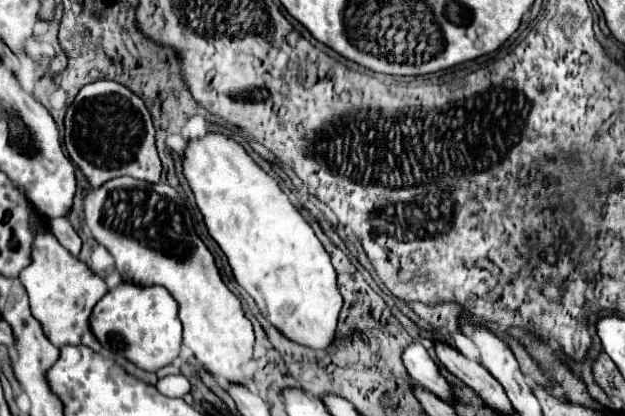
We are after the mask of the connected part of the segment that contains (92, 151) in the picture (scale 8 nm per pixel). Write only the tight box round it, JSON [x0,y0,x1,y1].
[66,80,162,188]

